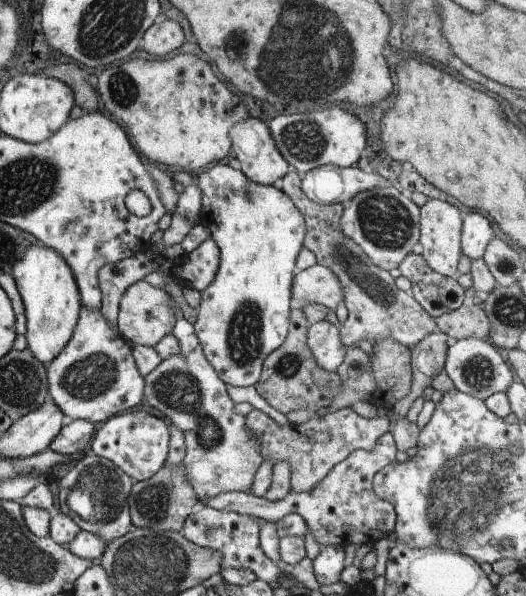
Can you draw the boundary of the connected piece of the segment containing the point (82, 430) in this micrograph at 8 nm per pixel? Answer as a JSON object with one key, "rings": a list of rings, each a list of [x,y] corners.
{"rings":[[[76,419],[64,425],[51,442],[51,449],[61,455],[77,455],[87,451],[92,443],[95,424],[84,419]]]}

